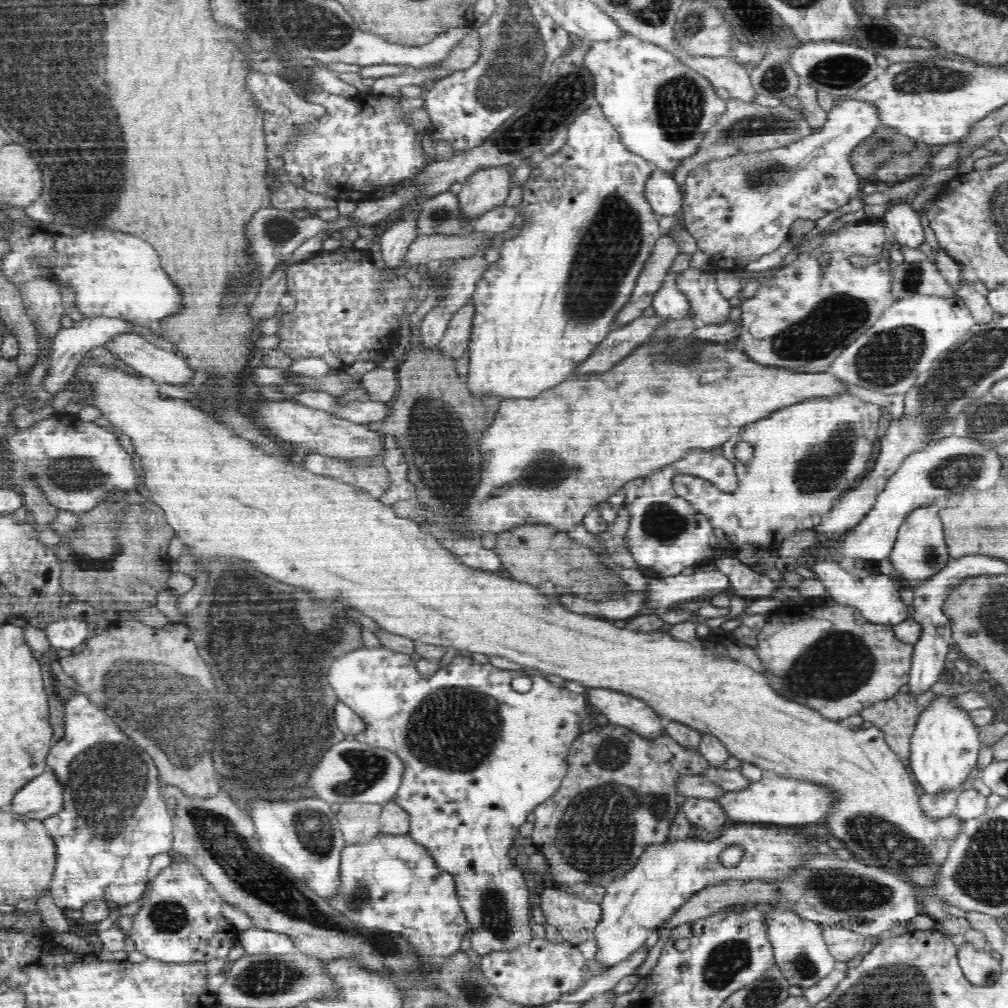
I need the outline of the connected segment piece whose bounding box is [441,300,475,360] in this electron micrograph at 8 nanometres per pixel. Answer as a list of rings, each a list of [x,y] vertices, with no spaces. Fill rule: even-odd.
[[[470,300],[463,304],[456,314],[452,315],[452,322],[448,324],[448,330],[444,332],[441,340],[442,349],[445,352],[453,353],[453,356],[460,360],[466,352],[472,334],[473,316],[475,304]]]

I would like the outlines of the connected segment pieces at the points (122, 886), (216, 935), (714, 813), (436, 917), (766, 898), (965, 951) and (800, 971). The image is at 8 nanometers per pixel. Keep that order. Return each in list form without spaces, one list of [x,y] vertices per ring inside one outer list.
[[[78,692],[74,697],[65,701],[65,730],[62,733],[62,738],[53,743],[53,747],[49,750],[47,756],[47,768],[54,772],[57,776],[58,782],[62,785],[63,790],[63,807],[58,814],[45,818],[44,823],[46,830],[50,836],[53,837],[57,849],[57,863],[54,867],[54,878],[50,884],[51,896],[54,898],[54,903],[61,910],[81,910],[89,901],[100,898],[104,901],[112,900],[119,906],[128,905],[137,900],[140,900],[147,887],[148,868],[150,868],[150,862],[156,854],[162,854],[162,852],[170,852],[173,848],[173,834],[172,834],[172,822],[171,822],[171,801],[168,798],[163,798],[159,794],[159,770],[156,763],[153,761],[153,757],[146,756],[142,748],[138,748],[136,743],[114,723],[112,717],[98,707],[94,703],[90,702],[90,699],[86,695],[79,694]]]
[[[178,858],[160,870],[151,883],[148,901],[133,916],[130,938],[136,950],[148,959],[162,963],[207,963],[226,959],[238,941],[239,933],[222,915],[224,904],[210,881],[202,877],[199,868],[186,859]]]
[[[686,796],[681,801],[680,808],[688,821],[697,824],[709,834],[722,834],[727,816],[715,800]]]
[[[378,833],[372,840],[362,844],[346,844],[342,849],[341,858],[341,882],[342,882],[342,895],[337,898],[329,900],[330,906],[336,908],[338,912],[345,914],[346,918],[354,922],[354,925],[362,926],[362,928],[378,928],[393,934],[401,934],[407,941],[413,942],[417,952],[419,952],[420,967],[422,971],[429,971],[430,969],[437,969],[437,966],[442,962],[448,960],[454,953],[460,951],[462,940],[465,938],[467,931],[467,919],[464,916],[462,908],[459,907],[459,899],[456,896],[454,887],[454,876],[449,876],[446,871],[443,871],[438,865],[437,861],[429,855],[429,850],[425,845],[418,844],[412,836],[407,834],[389,834]]]
[[[730,880],[721,882],[720,885],[704,888],[697,894],[694,894],[683,906],[680,906],[680,908],[674,912],[670,920],[662,922],[655,930],[659,932],[662,928],[673,929],[688,922],[693,923],[703,917],[713,916],[718,912],[727,910],[731,906],[765,904],[766,902],[776,902],[776,899],[778,899],[778,889],[776,889],[774,884],[770,884],[764,880]]]
[[[972,944],[957,948],[957,960],[964,976],[974,985],[990,986],[999,981],[1001,962],[992,958],[989,949],[979,950]]]
[[[770,908],[764,914],[766,936],[774,950],[775,964],[790,986],[796,986],[803,991],[816,986],[822,978],[826,978],[836,960],[830,955],[822,934],[821,922],[805,920],[794,910]]]

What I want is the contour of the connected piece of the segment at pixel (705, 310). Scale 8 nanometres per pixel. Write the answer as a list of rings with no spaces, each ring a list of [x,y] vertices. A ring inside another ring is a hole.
[[[688,267],[677,274],[673,285],[688,297],[693,314],[699,324],[709,325],[729,320],[732,306],[721,295],[712,271]]]

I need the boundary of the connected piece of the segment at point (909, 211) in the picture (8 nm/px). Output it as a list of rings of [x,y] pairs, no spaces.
[[[896,204],[883,215],[885,234],[895,239],[896,246],[920,248],[925,242],[920,217],[910,205]]]

